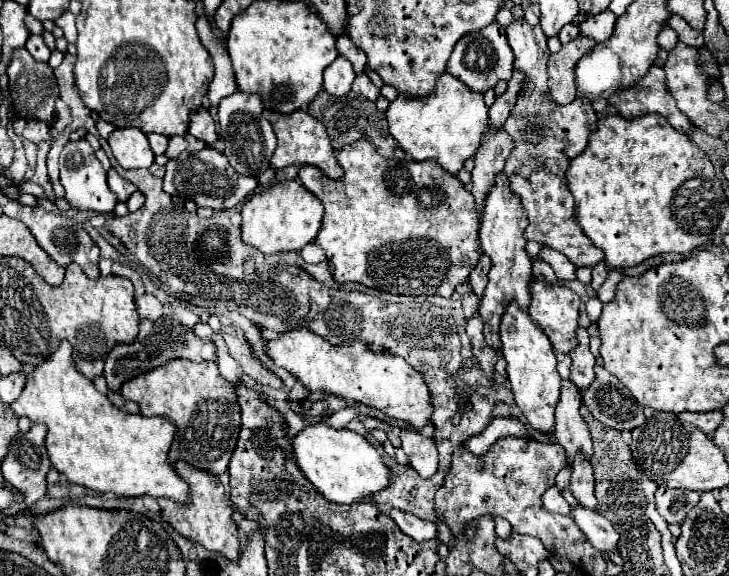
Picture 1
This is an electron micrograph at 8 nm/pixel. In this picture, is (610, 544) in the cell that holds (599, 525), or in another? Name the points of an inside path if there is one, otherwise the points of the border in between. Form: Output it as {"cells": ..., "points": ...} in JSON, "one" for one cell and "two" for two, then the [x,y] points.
{"cells":"one","points":[[610,528]]}

